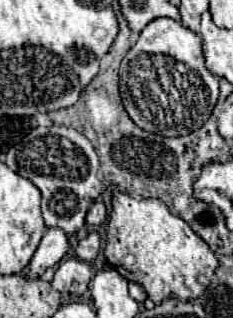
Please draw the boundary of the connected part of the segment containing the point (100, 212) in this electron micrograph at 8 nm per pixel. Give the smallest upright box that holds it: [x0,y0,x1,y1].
[87,198,107,226]

